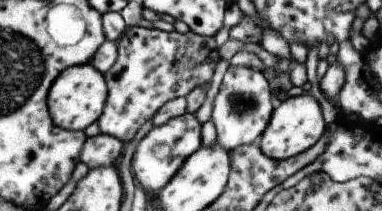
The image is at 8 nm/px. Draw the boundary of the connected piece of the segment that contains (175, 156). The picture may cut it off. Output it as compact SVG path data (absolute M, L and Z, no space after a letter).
M192 113L169 119L162 126L154 127L137 145L131 160L131 169L135 173L134 182L143 187L144 193L155 193L165 187L169 180L181 169L185 159L193 155L202 143L203 126Z

